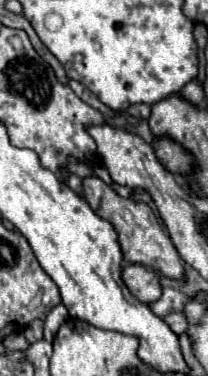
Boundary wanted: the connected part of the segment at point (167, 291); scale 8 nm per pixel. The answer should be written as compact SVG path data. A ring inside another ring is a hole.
M164 287L160 299L154 301L154 303L148 303L148 307L150 307L156 315L166 315L166 313L172 313L172 311L182 309L182 307L184 307L184 301L188 301L188 295L172 289L172 287Z

